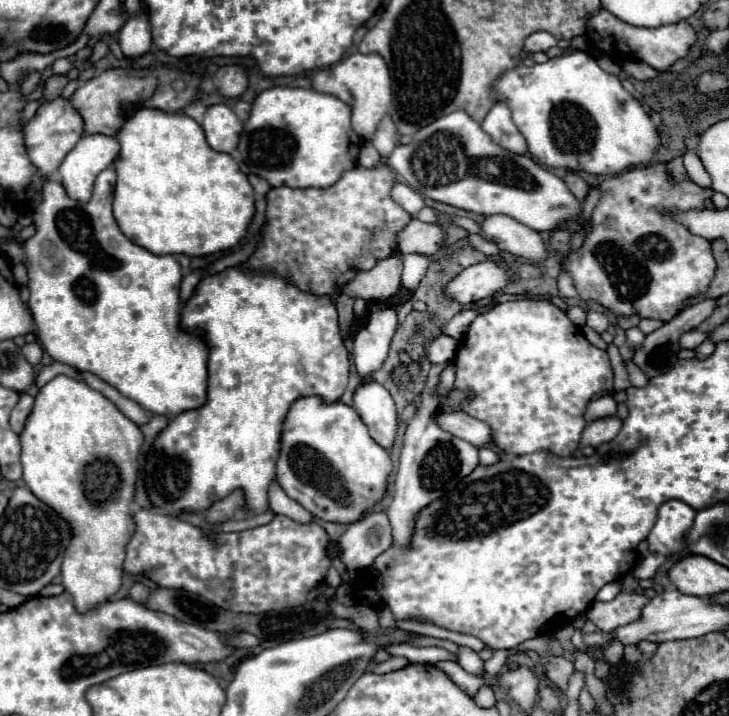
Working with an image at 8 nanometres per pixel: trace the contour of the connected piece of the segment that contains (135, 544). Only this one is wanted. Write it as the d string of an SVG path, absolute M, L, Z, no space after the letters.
M138 509L134 515L134 535L126 545L126 561L124 569L128 575L142 575L166 589L182 589L200 597L206 597L210 603L220 609L234 613L250 613L260 615L268 611L290 609L306 603L312 587L320 585L326 579L328 567L332 559L326 553L326 545L330 541L328 533L316 521L302 525L292 521L290 517L276 515L268 525L240 531L240 533L208 533L206 529L194 527L182 519L160 515L148 509Z

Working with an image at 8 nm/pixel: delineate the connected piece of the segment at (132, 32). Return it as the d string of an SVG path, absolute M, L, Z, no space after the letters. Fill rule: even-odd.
M144 13L130 17L124 27L120 29L118 35L118 43L122 47L124 57L128 59L138 59L142 57L150 45L152 45L152 37L150 37L150 23L148 17Z

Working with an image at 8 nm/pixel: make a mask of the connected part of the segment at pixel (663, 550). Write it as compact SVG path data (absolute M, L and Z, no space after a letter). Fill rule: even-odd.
M672 499L660 505L658 519L648 533L650 553L656 559L664 559L666 553L674 553L678 549L678 541L682 541L682 533L690 529L690 521L694 521L694 509L684 501Z

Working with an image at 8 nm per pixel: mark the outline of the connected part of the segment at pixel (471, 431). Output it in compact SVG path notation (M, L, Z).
M438 411L434 421L454 437L460 437L476 447L490 443L490 427L464 411Z

